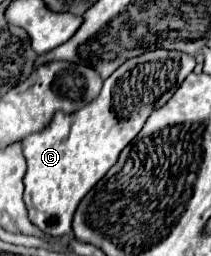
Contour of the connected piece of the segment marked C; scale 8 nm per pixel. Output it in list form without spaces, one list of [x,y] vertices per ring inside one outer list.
[[[157,49],[125,61],[105,79],[101,93],[77,113],[55,113],[51,127],[23,139],[27,159],[25,203],[29,219],[53,237],[71,235],[71,217],[79,201],[117,163],[123,147],[141,131],[151,111],[165,105],[185,77],[195,69],[195,59],[181,51]]]

